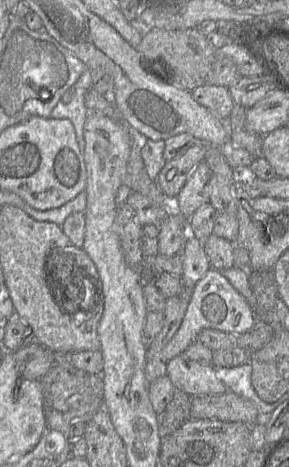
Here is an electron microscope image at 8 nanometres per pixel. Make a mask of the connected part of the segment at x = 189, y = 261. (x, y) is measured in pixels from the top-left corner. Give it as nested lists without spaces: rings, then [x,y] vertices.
[[[187,236],[180,255],[183,263],[182,284],[193,288],[211,268],[204,249],[204,242],[194,236]]]

